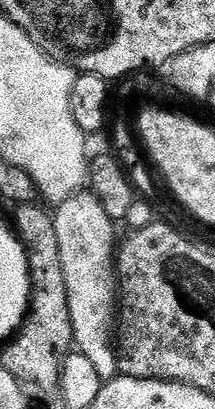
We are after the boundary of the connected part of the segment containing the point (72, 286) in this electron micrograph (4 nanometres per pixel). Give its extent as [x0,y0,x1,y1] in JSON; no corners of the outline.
[55,192,119,379]

